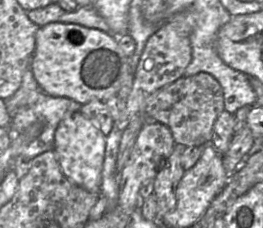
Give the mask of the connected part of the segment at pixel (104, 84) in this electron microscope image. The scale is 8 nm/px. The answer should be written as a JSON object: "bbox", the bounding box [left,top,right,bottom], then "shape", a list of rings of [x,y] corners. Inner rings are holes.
{"bbox":[30,23,130,105],"shape":[[[49,23],[38,28],[36,48],[30,69],[40,89],[49,96],[65,97],[81,105],[115,95],[130,73],[130,59],[118,44],[118,38],[98,29],[77,24]]]}

